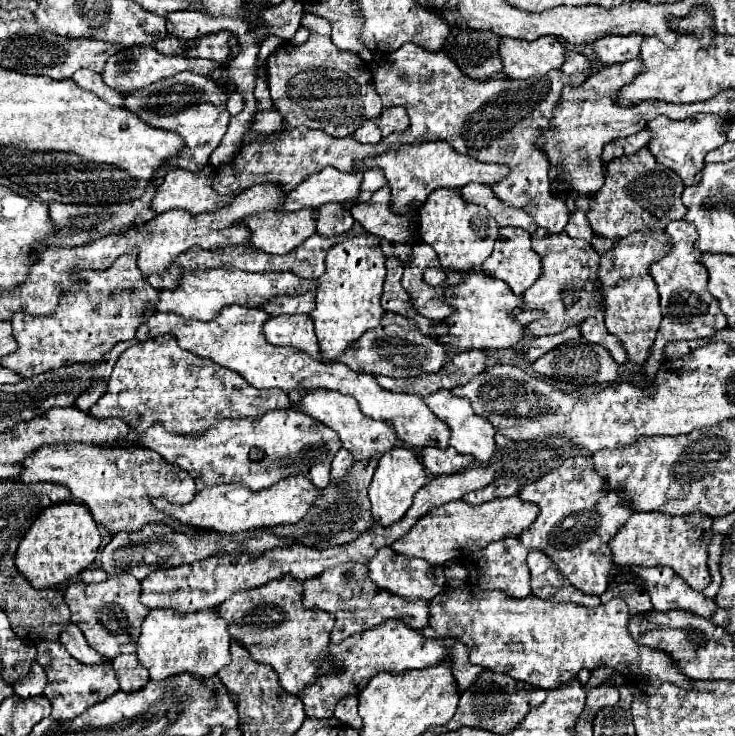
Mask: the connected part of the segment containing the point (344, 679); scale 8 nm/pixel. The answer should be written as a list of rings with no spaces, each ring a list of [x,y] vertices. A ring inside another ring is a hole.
[[[387,620],[385,624],[375,626],[363,634],[351,636],[341,644],[329,644],[329,654],[331,654],[331,662],[335,662],[335,666],[339,666],[339,670],[331,670],[331,674],[321,674],[317,678],[317,682],[305,686],[301,692],[301,702],[303,702],[305,714],[309,718],[331,718],[333,710],[341,698],[357,696],[367,686],[369,678],[373,678],[381,670],[399,674],[399,672],[411,670],[411,668],[435,666],[443,658],[451,656],[453,676],[459,682],[461,690],[469,688],[483,670],[481,666],[475,666],[469,662],[469,650],[463,642],[453,640],[453,638],[445,638],[445,642],[443,642],[443,638],[429,640],[419,630],[407,628],[399,620]]]

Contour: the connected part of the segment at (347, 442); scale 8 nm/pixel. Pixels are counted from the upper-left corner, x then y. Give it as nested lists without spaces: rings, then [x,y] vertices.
[[[317,388],[317,390],[309,390],[305,392],[305,396],[295,404],[297,410],[301,410],[303,414],[319,420],[321,424],[333,428],[341,442],[343,442],[343,448],[347,448],[355,458],[373,458],[375,454],[385,454],[387,450],[391,450],[393,446],[401,444],[399,438],[395,436],[395,430],[383,422],[383,420],[373,420],[373,418],[367,418],[361,414],[359,410],[359,404],[355,402],[355,398],[351,396],[345,396],[345,394],[339,394],[337,390],[325,390],[325,388]]]

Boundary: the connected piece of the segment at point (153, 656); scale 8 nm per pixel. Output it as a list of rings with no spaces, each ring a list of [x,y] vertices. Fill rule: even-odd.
[[[151,610],[143,622],[137,640],[137,658],[149,670],[153,680],[165,680],[177,674],[191,674],[199,678],[215,676],[227,662],[231,638],[227,624],[219,618],[217,610],[201,610],[197,614],[179,614],[175,610]]]

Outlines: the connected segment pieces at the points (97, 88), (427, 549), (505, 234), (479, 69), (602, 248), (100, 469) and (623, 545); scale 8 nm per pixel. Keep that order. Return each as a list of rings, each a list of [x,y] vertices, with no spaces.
[[[79,70],[79,72],[73,74],[73,80],[75,80],[75,84],[77,84],[79,88],[97,94],[103,102],[107,102],[107,104],[111,104],[111,106],[121,106],[121,104],[123,104],[123,94],[111,90],[111,88],[103,82],[101,74],[97,74],[97,72],[93,72],[93,70]]]
[[[511,496],[507,500],[491,500],[483,504],[467,504],[463,500],[447,502],[443,506],[431,508],[429,514],[423,516],[409,534],[393,542],[391,548],[403,556],[417,556],[431,564],[445,564],[453,558],[461,558],[461,554],[477,552],[489,542],[519,536],[523,530],[527,530],[535,522],[539,508],[519,500],[521,498]]]
[[[501,228],[493,254],[485,260],[485,274],[507,282],[513,294],[521,296],[541,272],[539,254],[531,248],[531,236],[519,228]]]
[[[463,32],[457,36],[455,46],[449,50],[453,60],[457,62],[457,66],[469,76],[469,78],[477,78],[477,80],[487,80],[491,76],[495,76],[497,72],[501,72],[501,60],[499,60],[499,38],[497,34],[491,32]]]
[[[593,236],[593,240],[591,240],[591,246],[593,246],[599,254],[609,252],[609,250],[613,248],[613,244],[615,244],[615,240],[609,240],[609,238],[603,238],[603,236]]]
[[[47,444],[39,446],[35,454],[29,454],[21,464],[21,474],[17,482],[55,482],[71,488],[73,498],[81,500],[93,514],[95,522],[109,534],[121,530],[139,530],[145,524],[169,524],[175,530],[183,530],[187,536],[195,528],[179,524],[151,506],[151,498],[165,498],[175,504],[187,504],[195,496],[195,482],[185,470],[175,464],[165,462],[153,450],[145,448],[101,448],[89,444]]]
[[[635,512],[609,542],[613,562],[619,566],[671,566],[693,590],[701,592],[711,582],[707,568],[707,542],[713,534],[711,524],[713,518],[699,512],[687,516]]]

